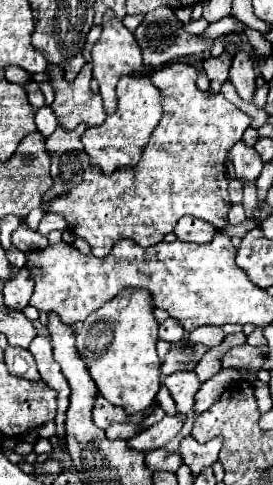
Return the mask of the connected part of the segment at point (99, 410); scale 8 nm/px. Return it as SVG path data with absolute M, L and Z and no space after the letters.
M97 397L95 407L93 407L93 421L95 421L95 425L101 427L101 429L107 429L107 427L113 425L113 423L135 423L135 425L139 425L147 415L151 415L151 413L155 411L155 407L157 407L157 403L151 405L151 407L149 407L147 411L143 411L143 413L127 415L125 409L111 405L109 401L105 401L105 397Z

